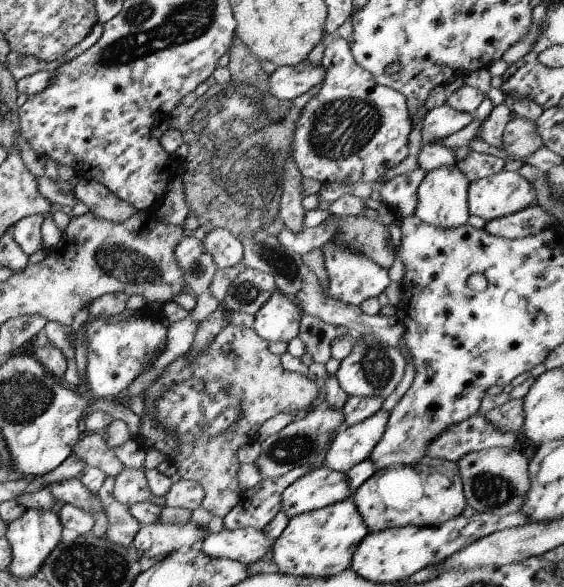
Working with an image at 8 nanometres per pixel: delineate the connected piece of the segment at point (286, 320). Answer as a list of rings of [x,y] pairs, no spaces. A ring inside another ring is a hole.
[[[275,291],[262,303],[254,313],[253,331],[268,341],[285,341],[298,335],[298,321],[302,309],[292,300],[291,294]]]

